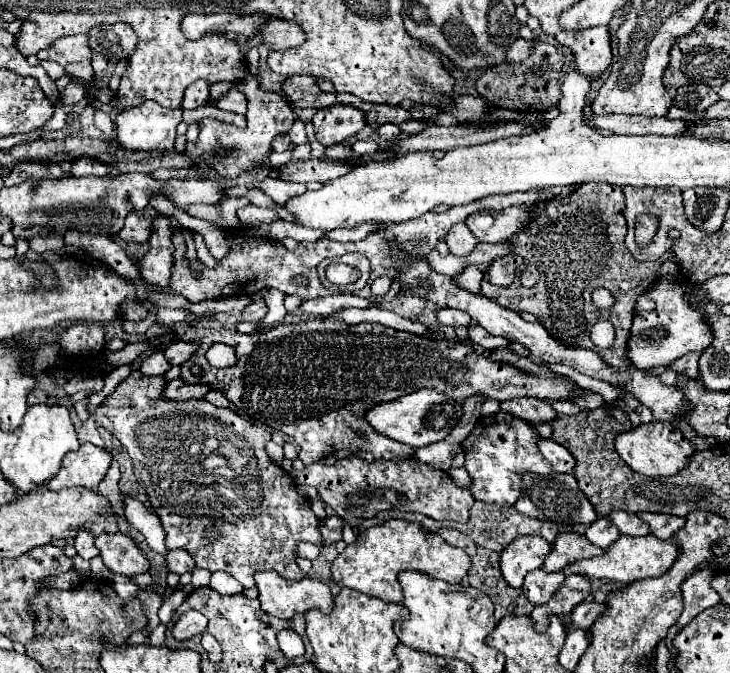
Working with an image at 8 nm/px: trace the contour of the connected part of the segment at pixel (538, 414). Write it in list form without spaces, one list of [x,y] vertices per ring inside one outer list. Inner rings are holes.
[[[529,397],[507,399],[501,403],[501,411],[517,415],[517,417],[531,421],[531,423],[545,423],[545,421],[551,421],[557,417],[557,413],[551,409],[551,405],[547,401],[529,399]]]

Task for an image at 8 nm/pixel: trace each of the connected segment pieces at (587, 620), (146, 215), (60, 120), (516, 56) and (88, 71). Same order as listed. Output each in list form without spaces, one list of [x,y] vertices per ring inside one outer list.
[[[595,601],[579,603],[575,607],[575,611],[571,611],[571,615],[569,615],[569,631],[573,627],[577,627],[577,629],[591,629],[595,617],[599,613],[603,613],[603,609],[605,609],[603,603],[595,603]]]
[[[147,207],[141,211],[131,211],[125,219],[123,229],[117,233],[117,237],[121,237],[125,243],[143,243],[149,239],[149,231],[151,231],[151,219],[153,215],[157,215],[155,209]]]
[[[55,105],[53,107],[53,117],[45,123],[45,131],[57,131],[57,129],[63,129],[65,127],[65,109]]]
[[[517,39],[517,41],[509,47],[509,51],[507,51],[507,61],[511,61],[511,63],[523,61],[523,59],[529,55],[529,49],[531,49],[531,43],[529,43],[529,41]]]
[[[87,35],[61,37],[47,49],[47,59],[59,63],[71,77],[83,81],[85,85],[93,85],[91,55],[93,51]]]

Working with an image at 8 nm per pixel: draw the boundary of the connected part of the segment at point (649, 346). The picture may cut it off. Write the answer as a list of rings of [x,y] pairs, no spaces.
[[[657,279],[649,291],[649,297],[657,303],[655,311],[645,313],[637,311],[631,327],[629,337],[629,351],[627,357],[633,361],[633,365],[641,371],[647,369],[661,369],[667,367],[671,361],[683,357],[691,351],[703,351],[713,341],[713,333],[709,323],[705,321],[703,313],[695,309],[683,295],[681,295],[681,283],[677,279]]]

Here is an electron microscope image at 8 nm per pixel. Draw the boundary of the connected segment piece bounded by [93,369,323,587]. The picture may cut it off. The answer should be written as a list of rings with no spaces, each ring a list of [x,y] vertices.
[[[135,369],[127,379],[123,379],[123,381],[117,385],[117,389],[115,389],[111,395],[107,395],[107,397],[103,399],[103,403],[95,409],[95,419],[93,419],[93,421],[95,421],[99,427],[107,429],[107,431],[109,431],[109,427],[111,427],[111,429],[113,429],[113,435],[123,443],[123,447],[127,447],[127,451],[129,451],[129,455],[131,455],[131,459],[133,459],[135,477],[143,483],[145,493],[147,493],[147,497],[149,497],[149,501],[151,501],[151,507],[153,507],[153,511],[159,515],[159,519],[161,519],[161,523],[163,523],[163,529],[165,529],[165,535],[167,535],[167,539],[165,539],[165,541],[167,541],[167,549],[177,549],[177,547],[187,549],[187,551],[193,555],[197,567],[209,569],[209,571],[225,571],[225,573],[233,575],[243,587],[255,586],[253,577],[255,571],[269,571],[269,569],[271,569],[271,571],[277,571],[277,573],[279,573],[281,577],[285,577],[285,579],[295,579],[295,581],[303,579],[305,573],[297,567],[297,561],[295,561],[295,557],[297,557],[297,547],[295,547],[295,543],[303,539],[303,541],[311,541],[311,543],[315,543],[315,545],[321,545],[321,543],[323,543],[323,537],[321,537],[321,531],[319,531],[321,521],[319,521],[319,519],[315,517],[315,513],[311,511],[311,503],[309,503],[303,495],[297,493],[297,487],[295,487],[293,477],[291,477],[287,471],[283,471],[277,463],[273,463],[273,461],[269,459],[269,455],[267,455],[267,451],[265,451],[265,443],[271,439],[271,433],[265,431],[265,429],[261,429],[261,427],[257,427],[257,425],[251,423],[249,419],[237,415],[235,411],[215,407],[215,405],[211,405],[211,403],[205,401],[205,399],[189,399],[189,401],[169,401],[169,399],[161,399],[161,391],[163,391],[165,387],[167,387],[165,375],[145,375],[141,369]]]

